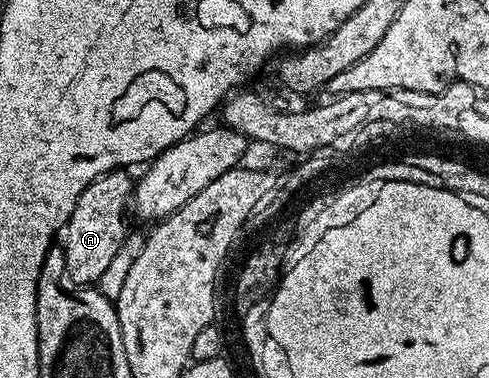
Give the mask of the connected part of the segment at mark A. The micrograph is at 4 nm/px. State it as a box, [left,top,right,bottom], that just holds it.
[60,170,135,285]

